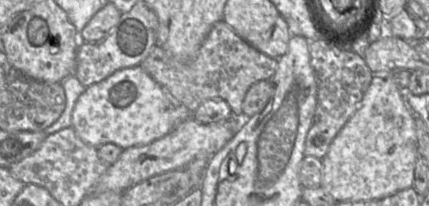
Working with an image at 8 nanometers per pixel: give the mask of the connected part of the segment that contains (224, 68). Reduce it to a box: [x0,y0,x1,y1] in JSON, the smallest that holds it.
[140,20,278,117]

